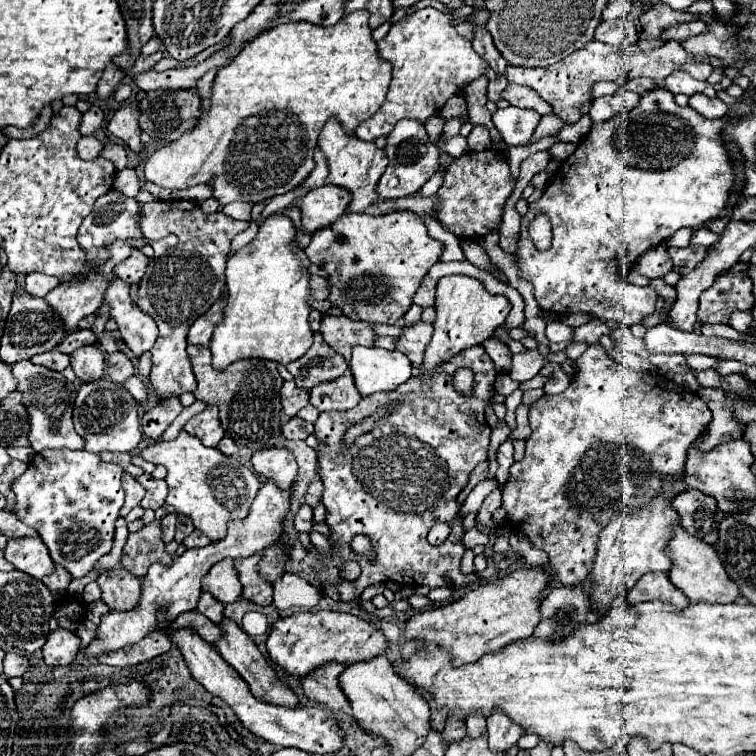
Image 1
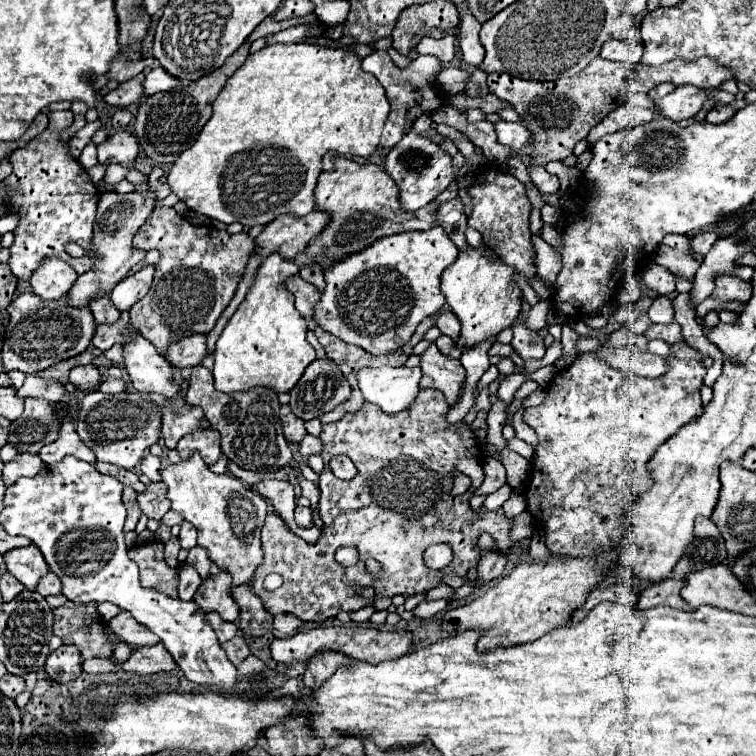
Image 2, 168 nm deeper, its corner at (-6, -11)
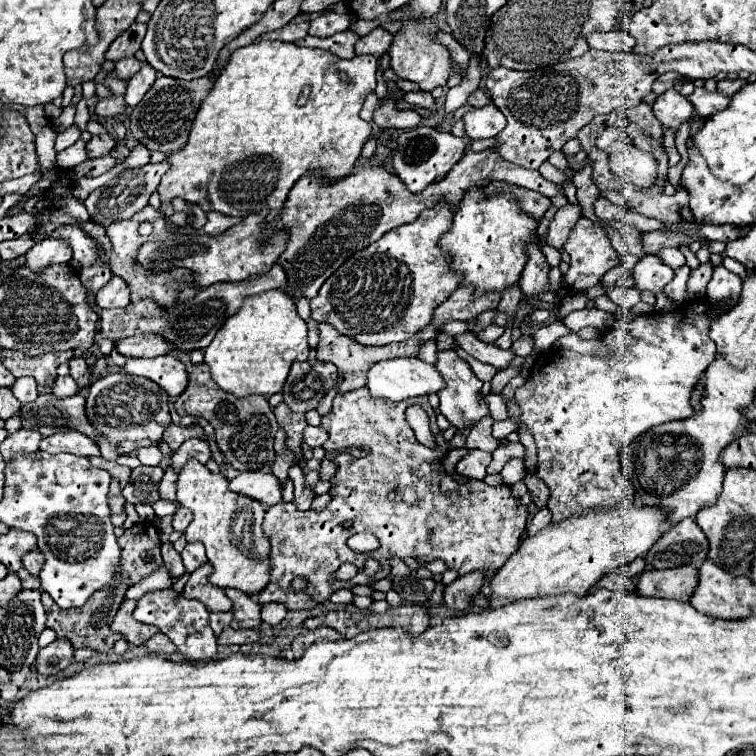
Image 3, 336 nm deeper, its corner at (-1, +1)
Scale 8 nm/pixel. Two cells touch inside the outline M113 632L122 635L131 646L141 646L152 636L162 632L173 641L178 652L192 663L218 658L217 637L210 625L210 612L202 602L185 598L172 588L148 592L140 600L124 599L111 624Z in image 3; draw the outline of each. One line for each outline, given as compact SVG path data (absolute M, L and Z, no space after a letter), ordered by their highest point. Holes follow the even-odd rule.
M172 588L148 592L138 600L134 618L138 622L157 626L160 632L173 641L178 652L192 663L208 662L218 658L218 642L211 629L210 612L202 602L185 598L182 593L174 592Z
M124 599L111 624L113 632L122 635L131 646L141 646L160 632L157 626L138 622L134 618L134 611L138 601Z

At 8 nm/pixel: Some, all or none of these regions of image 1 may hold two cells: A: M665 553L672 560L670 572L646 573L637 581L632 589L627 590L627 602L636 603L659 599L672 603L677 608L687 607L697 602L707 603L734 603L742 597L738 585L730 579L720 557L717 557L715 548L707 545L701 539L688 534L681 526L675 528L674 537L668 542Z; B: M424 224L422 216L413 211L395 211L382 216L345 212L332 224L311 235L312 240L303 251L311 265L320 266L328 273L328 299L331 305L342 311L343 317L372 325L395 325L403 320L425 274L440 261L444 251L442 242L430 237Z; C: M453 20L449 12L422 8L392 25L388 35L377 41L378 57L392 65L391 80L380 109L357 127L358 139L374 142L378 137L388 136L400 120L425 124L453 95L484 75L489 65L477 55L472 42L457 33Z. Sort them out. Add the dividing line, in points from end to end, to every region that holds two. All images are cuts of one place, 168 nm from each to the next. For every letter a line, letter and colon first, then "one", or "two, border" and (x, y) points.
A: two, border (671, 573), (672, 583), (684, 593), (691, 603)
B: one
C: one

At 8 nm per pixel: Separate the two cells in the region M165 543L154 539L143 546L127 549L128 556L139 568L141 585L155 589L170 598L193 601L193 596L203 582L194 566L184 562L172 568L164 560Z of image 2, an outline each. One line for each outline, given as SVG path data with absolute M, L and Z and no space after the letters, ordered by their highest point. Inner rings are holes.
M154 539L143 546L127 549L128 556L139 568L141 585L155 589L170 598L179 597L179 578L176 568L166 564L164 560L165 543Z
M184 562L180 563L177 568L179 578L179 598L185 601L193 601L193 596L203 582L202 577L198 574L194 566Z

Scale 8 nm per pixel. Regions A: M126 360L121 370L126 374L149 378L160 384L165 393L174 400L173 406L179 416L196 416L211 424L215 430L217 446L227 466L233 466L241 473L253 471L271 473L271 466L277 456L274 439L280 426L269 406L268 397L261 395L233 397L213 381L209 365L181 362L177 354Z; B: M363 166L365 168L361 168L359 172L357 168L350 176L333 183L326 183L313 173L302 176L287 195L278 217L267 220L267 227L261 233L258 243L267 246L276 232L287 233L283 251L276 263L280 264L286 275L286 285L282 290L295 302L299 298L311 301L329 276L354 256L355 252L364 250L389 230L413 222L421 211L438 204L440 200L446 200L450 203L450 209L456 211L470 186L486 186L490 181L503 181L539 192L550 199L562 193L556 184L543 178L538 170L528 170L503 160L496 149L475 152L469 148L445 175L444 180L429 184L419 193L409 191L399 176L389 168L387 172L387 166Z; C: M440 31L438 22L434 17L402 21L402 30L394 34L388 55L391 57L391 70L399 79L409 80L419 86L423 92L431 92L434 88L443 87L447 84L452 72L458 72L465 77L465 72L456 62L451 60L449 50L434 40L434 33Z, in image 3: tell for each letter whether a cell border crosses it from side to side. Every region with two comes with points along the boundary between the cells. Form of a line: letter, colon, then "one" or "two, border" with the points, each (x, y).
A: two, border (186, 363), (187, 385), (173, 399)
B: one
C: one

